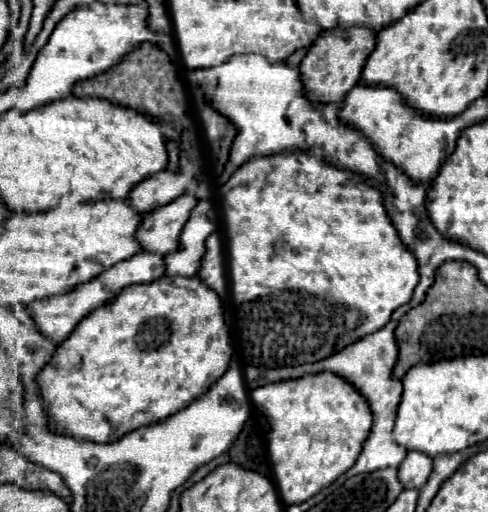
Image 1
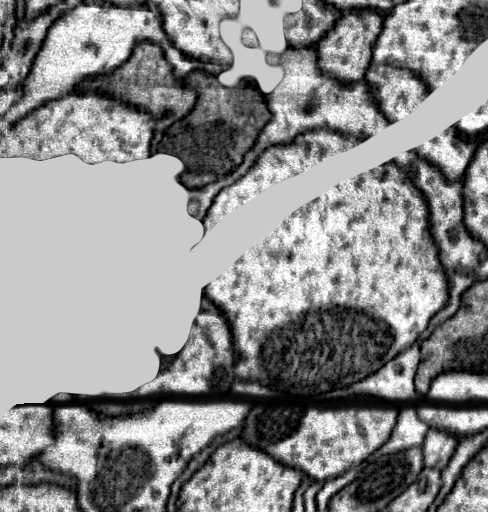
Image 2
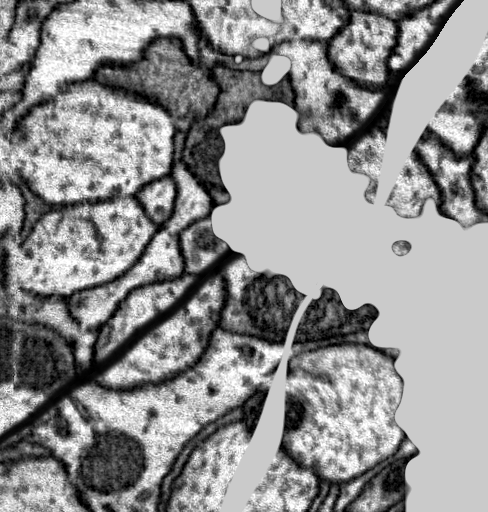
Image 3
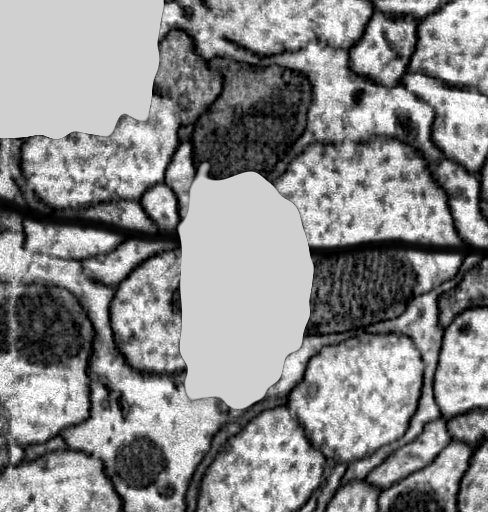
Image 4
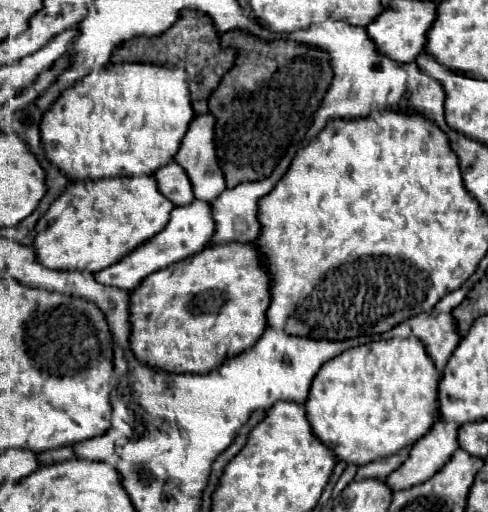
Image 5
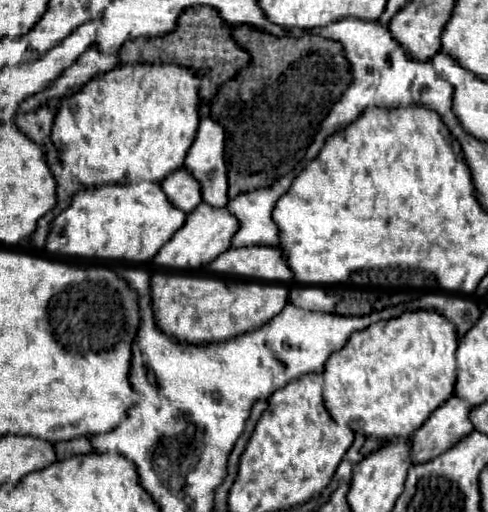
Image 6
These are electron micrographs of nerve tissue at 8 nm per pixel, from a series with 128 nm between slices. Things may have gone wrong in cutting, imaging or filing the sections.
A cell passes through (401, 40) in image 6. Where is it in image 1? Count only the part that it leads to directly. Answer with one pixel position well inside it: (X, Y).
(332, 67)

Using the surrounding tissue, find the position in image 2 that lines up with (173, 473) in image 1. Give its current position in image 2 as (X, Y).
(164, 467)

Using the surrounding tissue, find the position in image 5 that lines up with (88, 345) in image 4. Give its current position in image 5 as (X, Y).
(86, 360)

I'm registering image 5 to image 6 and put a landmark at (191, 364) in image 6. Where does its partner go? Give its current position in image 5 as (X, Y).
(188, 378)

